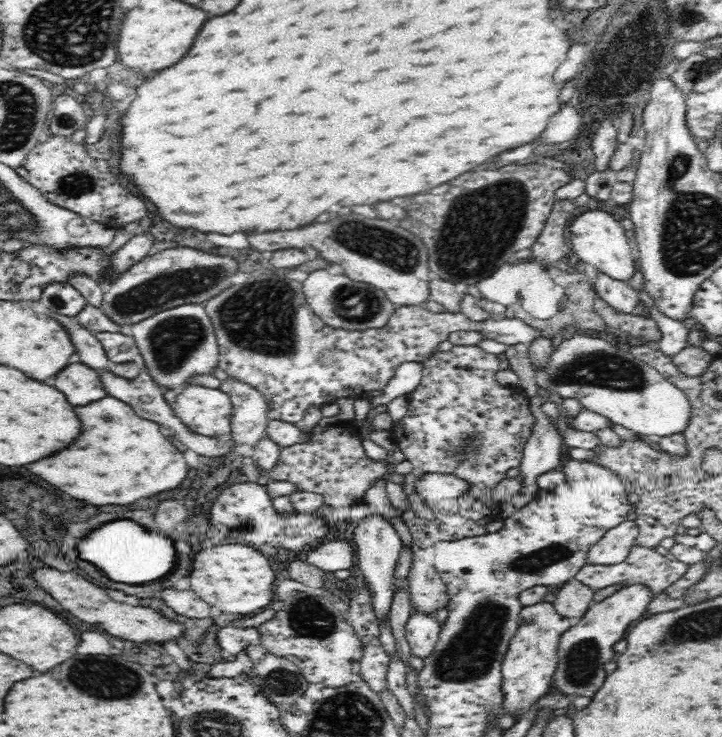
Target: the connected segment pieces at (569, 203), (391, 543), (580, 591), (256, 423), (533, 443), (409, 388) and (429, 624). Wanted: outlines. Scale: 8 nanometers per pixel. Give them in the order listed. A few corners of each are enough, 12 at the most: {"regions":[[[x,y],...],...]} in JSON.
{"regions":[[[558,200],[531,256],[551,268],[570,251],[568,220],[578,210],[573,200]],[[374,513],[356,524],[354,545],[378,620],[390,616],[393,570],[404,536]],[[576,580],[560,587],[553,601],[566,619],[582,618],[594,591]],[[231,378],[220,390],[231,400],[230,438],[256,446],[266,436],[261,392]],[[536,414],[517,478],[520,494],[538,491],[538,476],[560,458],[560,437]],[[403,362],[371,407],[413,392],[423,376],[419,362]],[[413,609],[405,633],[411,652],[430,656],[441,625]]]}

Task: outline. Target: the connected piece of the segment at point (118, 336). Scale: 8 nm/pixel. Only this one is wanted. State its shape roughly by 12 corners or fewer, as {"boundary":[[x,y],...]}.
{"boundary":[[99,332],[95,336],[107,359],[140,361],[133,335]]}

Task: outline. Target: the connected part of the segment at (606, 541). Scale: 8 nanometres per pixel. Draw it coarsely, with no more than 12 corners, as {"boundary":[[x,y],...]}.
{"boundary":[[623,521],[590,548],[585,562],[620,564],[630,555],[636,522]]}

